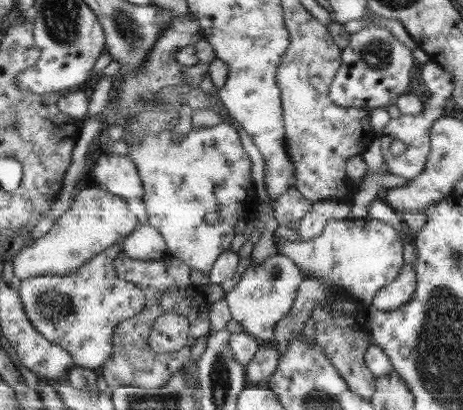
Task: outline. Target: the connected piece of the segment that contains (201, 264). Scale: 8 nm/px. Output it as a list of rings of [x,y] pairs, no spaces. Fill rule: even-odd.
[[[220,122],[220,124],[215,124],[214,126],[204,128],[204,127],[192,127],[190,132],[184,136],[184,138],[180,138],[174,131],[173,126],[169,129],[164,129],[159,133],[148,133],[144,135],[135,145],[130,145],[128,148],[127,156],[132,159],[136,169],[138,169],[138,173],[140,173],[140,179],[143,184],[143,195],[142,202],[144,202],[144,208],[146,208],[146,212],[149,218],[149,224],[152,225],[156,230],[162,235],[164,242],[166,243],[166,254],[172,255],[174,258],[183,260],[186,264],[189,264],[189,267],[196,268],[196,270],[200,270],[200,272],[204,272],[204,274],[209,275],[211,273],[211,268],[213,264],[216,262],[216,259],[222,252],[230,249],[230,243],[234,238],[234,227],[240,220],[249,221],[252,219],[256,219],[258,210],[260,210],[260,199],[256,196],[256,192],[254,191],[254,186],[251,180],[251,169],[252,164],[250,162],[250,157],[246,151],[244,151],[244,147],[242,147],[242,143],[240,142],[240,135],[238,135],[238,131],[227,122]],[[212,214],[218,214],[218,222],[208,222],[206,220],[206,216],[212,216]]]

